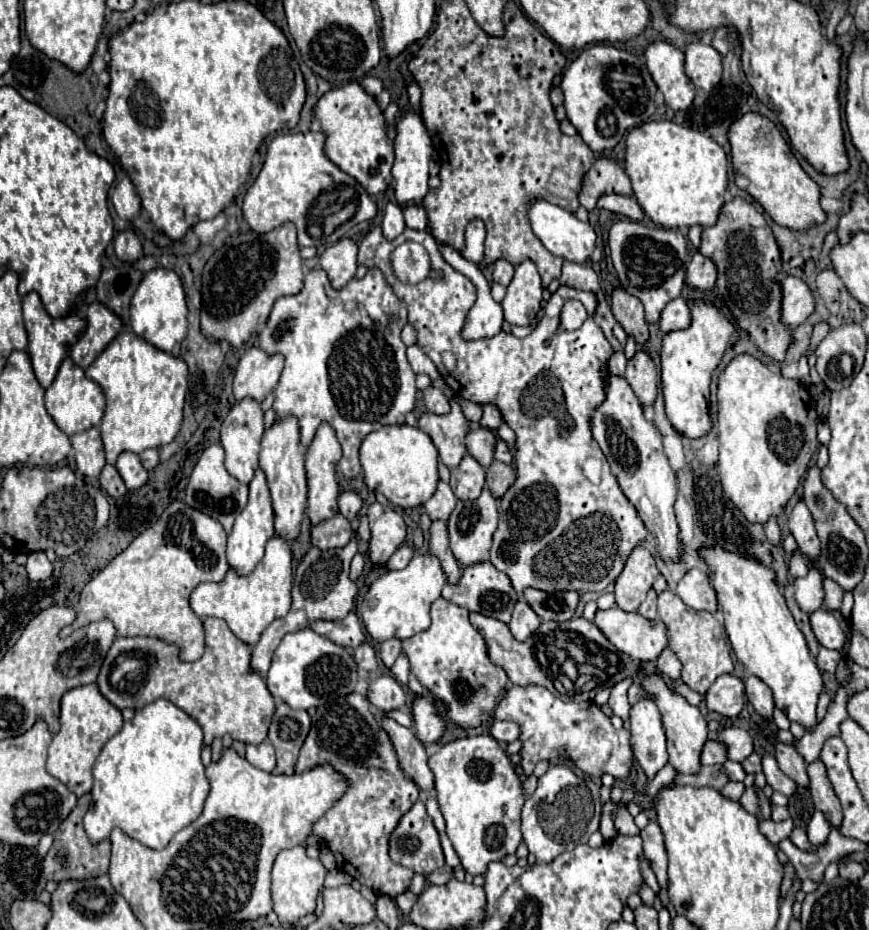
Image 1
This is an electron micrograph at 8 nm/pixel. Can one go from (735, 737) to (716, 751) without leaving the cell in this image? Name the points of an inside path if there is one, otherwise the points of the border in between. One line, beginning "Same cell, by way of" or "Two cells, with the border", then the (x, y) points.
Two cells, with the border (715, 737), (717, 739), (720, 739), (720, 742), (724, 742), (724, 744), (727, 744), (727, 749), (729, 750), (729, 759)

